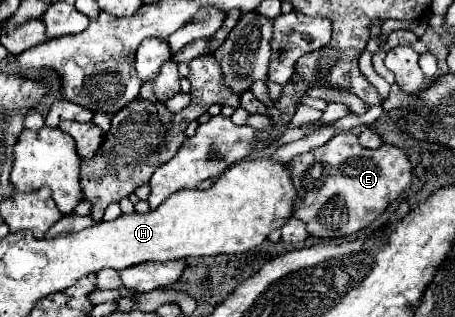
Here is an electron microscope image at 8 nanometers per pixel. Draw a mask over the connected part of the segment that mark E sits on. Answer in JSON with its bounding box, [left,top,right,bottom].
[291,133,411,237]

